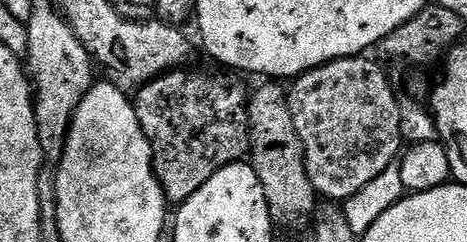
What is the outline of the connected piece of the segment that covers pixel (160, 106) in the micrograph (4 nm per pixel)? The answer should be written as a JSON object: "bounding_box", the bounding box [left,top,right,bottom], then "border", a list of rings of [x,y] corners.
{"bounding_box":[133,71,250,207],"border":[[[175,71],[157,77],[141,86],[137,90],[138,97],[133,98],[136,119],[154,156],[154,174],[158,176],[167,202],[174,207],[196,195],[196,191],[200,191],[200,187],[204,187],[204,183],[208,183],[216,171],[241,162],[250,148],[250,132],[246,124],[246,105],[241,87],[229,85],[224,78],[213,77],[210,73],[186,72],[190,71]]]}

